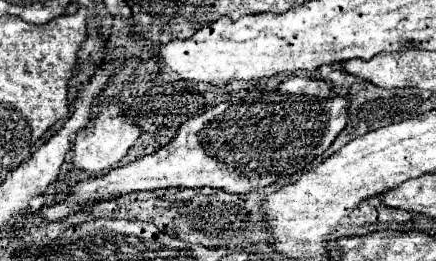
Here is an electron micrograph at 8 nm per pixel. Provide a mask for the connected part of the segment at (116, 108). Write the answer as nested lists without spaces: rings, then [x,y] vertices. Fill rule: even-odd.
[[[118,102],[100,104],[100,114],[94,120],[90,120],[88,128],[76,134],[76,142],[72,148],[72,166],[74,170],[88,172],[92,176],[106,174],[112,168],[116,168],[116,164],[126,156],[126,152],[130,150],[130,146],[136,142],[138,136],[140,136],[140,130],[134,124],[124,122],[122,104]]]

